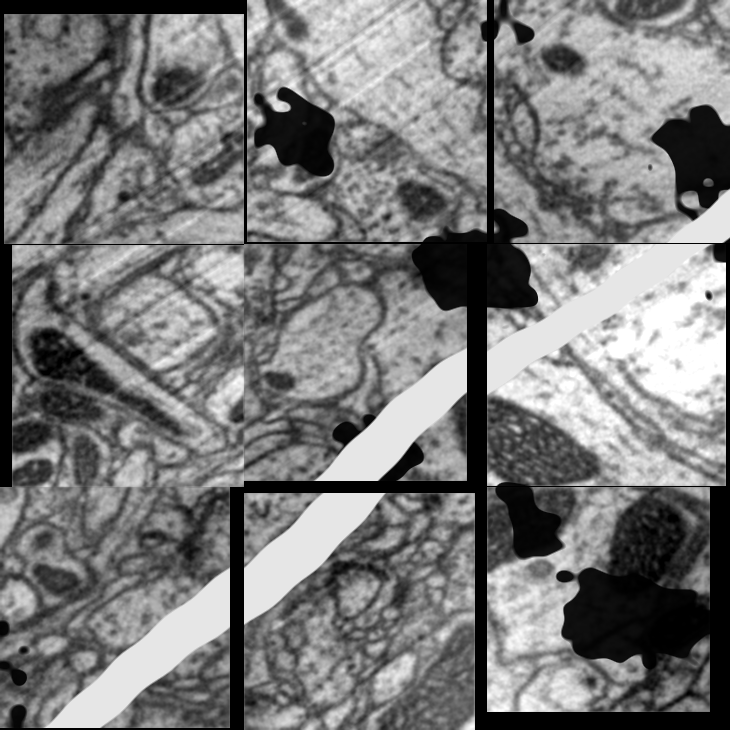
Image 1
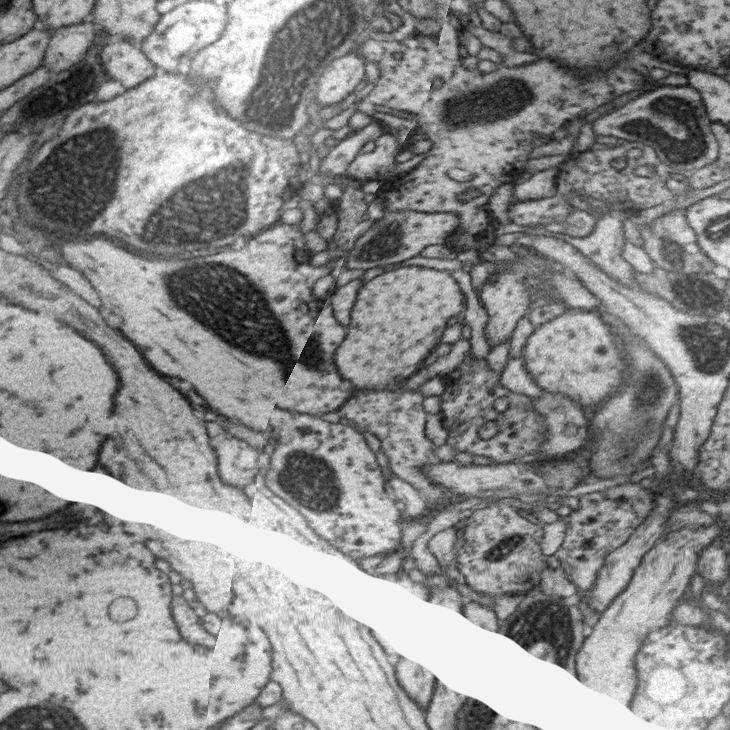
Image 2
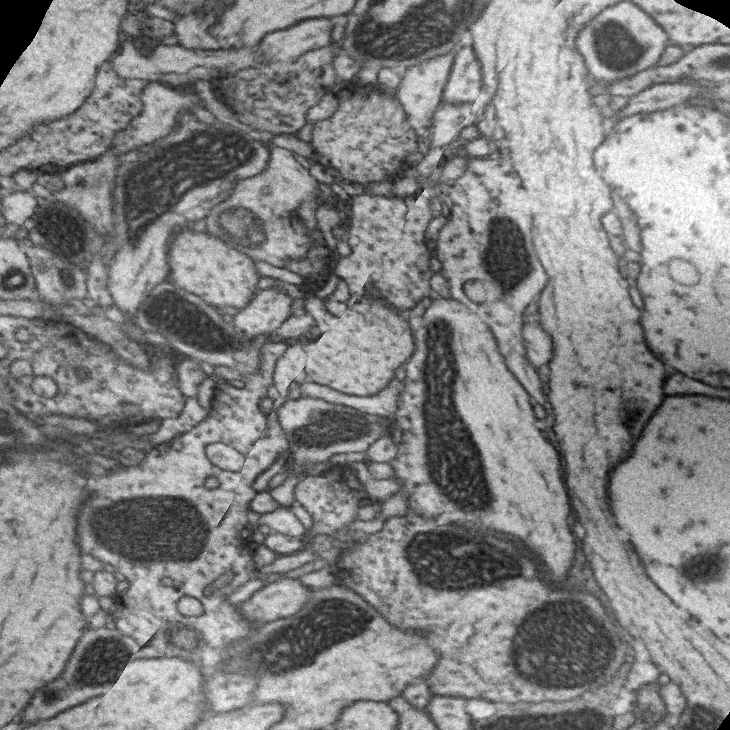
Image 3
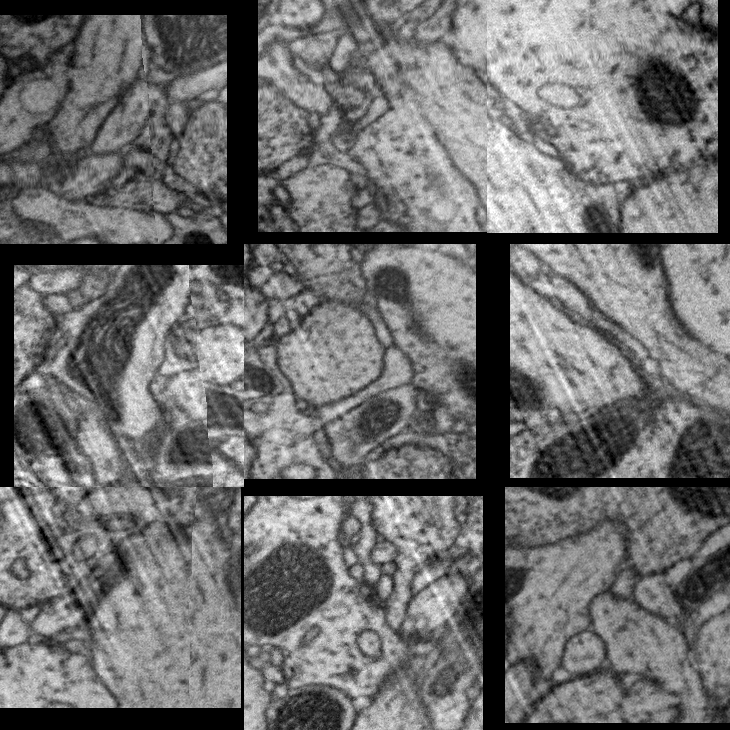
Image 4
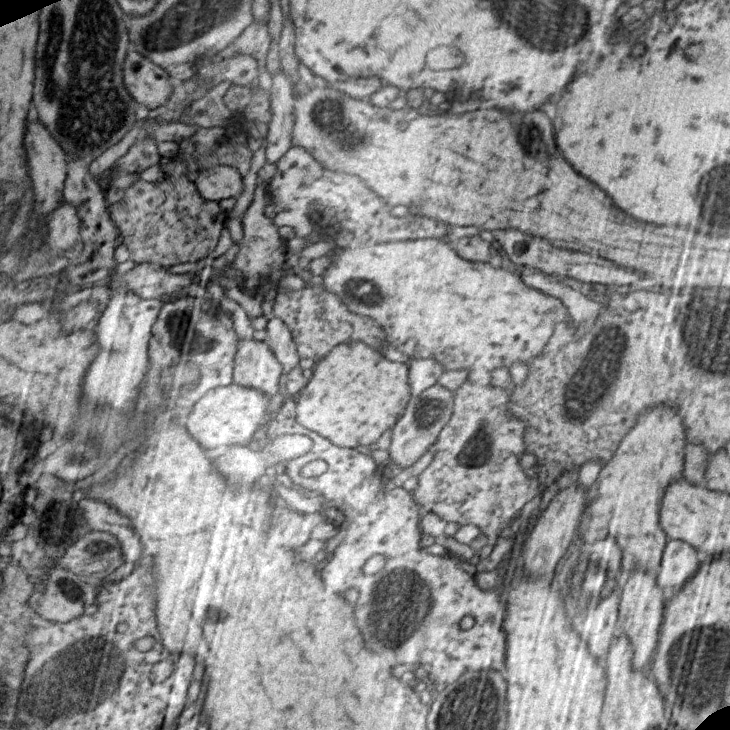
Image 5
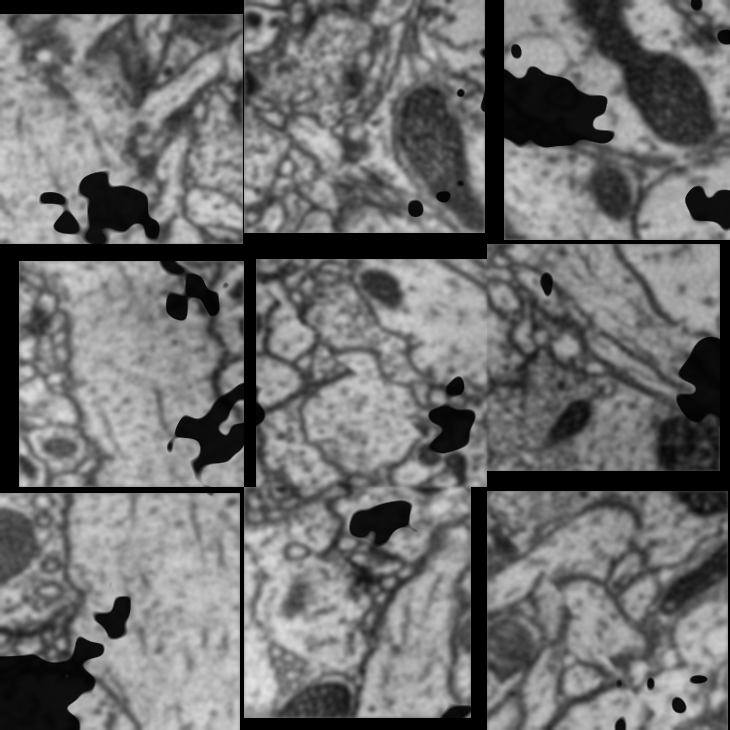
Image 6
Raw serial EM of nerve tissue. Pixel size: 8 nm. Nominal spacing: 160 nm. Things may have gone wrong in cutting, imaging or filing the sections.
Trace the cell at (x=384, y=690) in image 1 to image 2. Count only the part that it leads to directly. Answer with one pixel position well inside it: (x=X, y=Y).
(x=340, y=76)

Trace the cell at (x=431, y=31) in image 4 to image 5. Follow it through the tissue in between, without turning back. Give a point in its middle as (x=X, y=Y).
(x=280, y=138)

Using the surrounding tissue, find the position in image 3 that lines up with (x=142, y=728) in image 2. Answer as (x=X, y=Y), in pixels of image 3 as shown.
(x=728, y=167)

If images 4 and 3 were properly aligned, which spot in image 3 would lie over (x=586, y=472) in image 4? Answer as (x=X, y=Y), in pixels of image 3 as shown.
(x=467, y=570)

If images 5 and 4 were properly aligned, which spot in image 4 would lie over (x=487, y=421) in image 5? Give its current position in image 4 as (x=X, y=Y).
(x=441, y=439)

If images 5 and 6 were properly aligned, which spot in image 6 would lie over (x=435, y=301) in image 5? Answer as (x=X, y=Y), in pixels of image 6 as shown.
(x=458, y=342)

